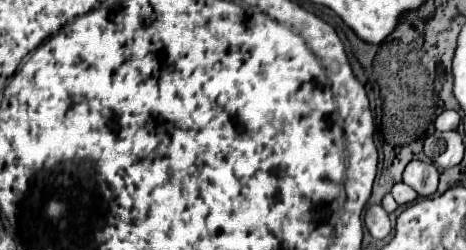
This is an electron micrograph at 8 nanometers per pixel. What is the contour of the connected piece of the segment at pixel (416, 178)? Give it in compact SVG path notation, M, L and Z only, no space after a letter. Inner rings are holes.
M411 161L405 167L403 181L413 187L421 197L429 197L437 191L439 183L439 171L433 163L423 163L423 161Z

